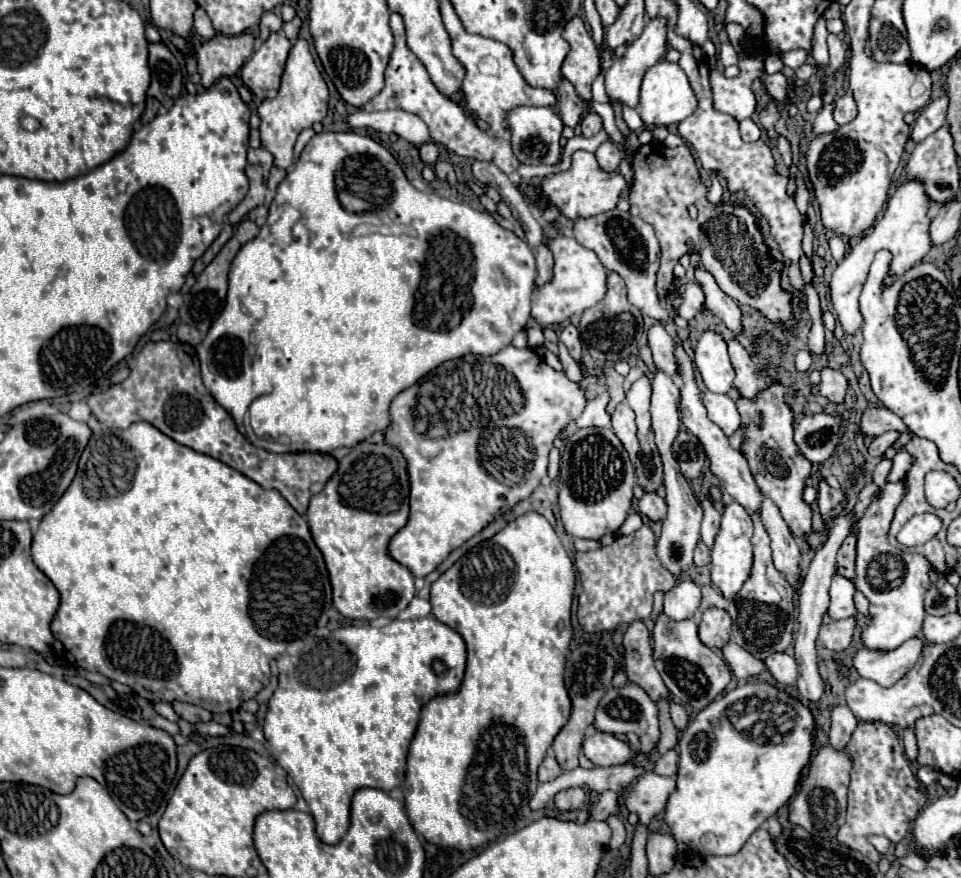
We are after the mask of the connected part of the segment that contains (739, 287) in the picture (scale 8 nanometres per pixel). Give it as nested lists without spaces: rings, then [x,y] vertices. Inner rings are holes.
[[[663,143],[641,145],[631,161],[633,167],[633,187],[629,193],[631,215],[641,217],[653,225],[659,245],[661,245],[661,267],[657,271],[657,295],[665,295],[673,289],[673,267],[683,255],[699,253],[699,263],[715,277],[717,285],[735,301],[761,311],[771,323],[785,323],[795,327],[797,319],[793,315],[793,293],[781,287],[783,263],[771,257],[771,249],[765,245],[763,231],[757,217],[737,203],[711,203],[707,199],[707,185],[697,173],[697,163],[687,145],[669,149]],[[687,205],[699,209],[699,217],[691,219]]]

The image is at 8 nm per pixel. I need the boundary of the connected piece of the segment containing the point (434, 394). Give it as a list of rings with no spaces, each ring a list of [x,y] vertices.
[[[513,345],[491,357],[465,355],[457,361],[447,361],[401,391],[391,403],[387,441],[397,445],[409,461],[411,513],[407,525],[389,541],[389,555],[415,577],[427,577],[435,571],[451,551],[481,533],[487,523],[511,511],[541,485],[547,477],[553,441],[571,421],[581,417],[587,403],[583,387],[571,381],[565,371],[549,367],[535,349],[517,349]]]

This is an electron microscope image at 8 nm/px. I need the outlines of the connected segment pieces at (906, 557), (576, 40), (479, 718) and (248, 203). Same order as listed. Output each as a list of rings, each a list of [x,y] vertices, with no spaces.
[[[905,481],[887,483],[881,489],[881,495],[873,499],[861,519],[853,525],[853,535],[857,537],[857,567],[855,567],[855,585],[869,599],[871,623],[863,629],[861,639],[869,649],[895,649],[909,637],[919,635],[925,609],[923,599],[929,589],[929,561],[919,553],[901,551],[887,541],[889,525],[895,513],[895,507],[905,495]]]
[[[573,17],[563,31],[571,51],[563,61],[563,77],[575,87],[585,103],[591,103],[591,83],[599,75],[599,51],[581,17]]]
[[[525,513],[519,519],[507,523],[507,527],[503,531],[499,531],[491,539],[475,545],[431,585],[433,615],[447,627],[455,629],[461,637],[465,637],[467,671],[465,671],[461,689],[455,695],[435,697],[423,707],[421,721],[419,721],[419,727],[411,741],[409,755],[407,755],[407,775],[405,775],[405,783],[403,783],[405,811],[407,811],[411,827],[419,835],[423,835],[429,843],[433,843],[437,847],[457,849],[457,851],[471,851],[471,849],[477,849],[481,845],[487,845],[487,843],[503,837],[507,831],[513,833],[513,831],[521,829],[523,825],[527,825],[527,819],[531,819],[527,815],[529,815],[529,799],[537,791],[537,769],[539,769],[541,761],[545,759],[547,749],[553,745],[553,739],[561,731],[561,725],[565,725],[565,721],[569,719],[569,713],[571,713],[571,701],[569,701],[569,695],[565,693],[563,673],[565,673],[565,653],[569,651],[571,635],[573,635],[573,629],[571,629],[573,589],[575,589],[573,563],[571,563],[569,555],[565,553],[555,529],[539,513]]]
[[[249,149],[247,155],[247,177],[249,177],[249,193],[245,199],[229,213],[229,223],[237,225],[251,209],[263,203],[265,199],[265,179],[269,177],[269,169],[273,165],[273,155],[265,149]]]

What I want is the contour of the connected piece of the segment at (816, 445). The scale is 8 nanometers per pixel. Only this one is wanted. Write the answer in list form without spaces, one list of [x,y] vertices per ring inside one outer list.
[[[839,413],[805,415],[795,427],[795,441],[811,463],[827,461],[839,445],[847,419]]]

